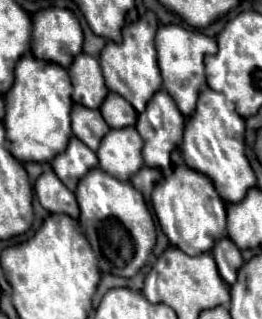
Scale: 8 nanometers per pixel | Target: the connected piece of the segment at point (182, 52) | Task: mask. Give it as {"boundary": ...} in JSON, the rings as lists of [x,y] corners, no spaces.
{"boundary":[[[161,25],[157,31],[157,37],[155,37],[155,47],[157,63],[161,69],[161,77],[163,77],[163,89],[175,99],[181,113],[185,117],[189,117],[195,109],[199,89],[205,83],[203,57],[207,53],[217,53],[217,41],[199,31],[185,29],[181,25]]]}

